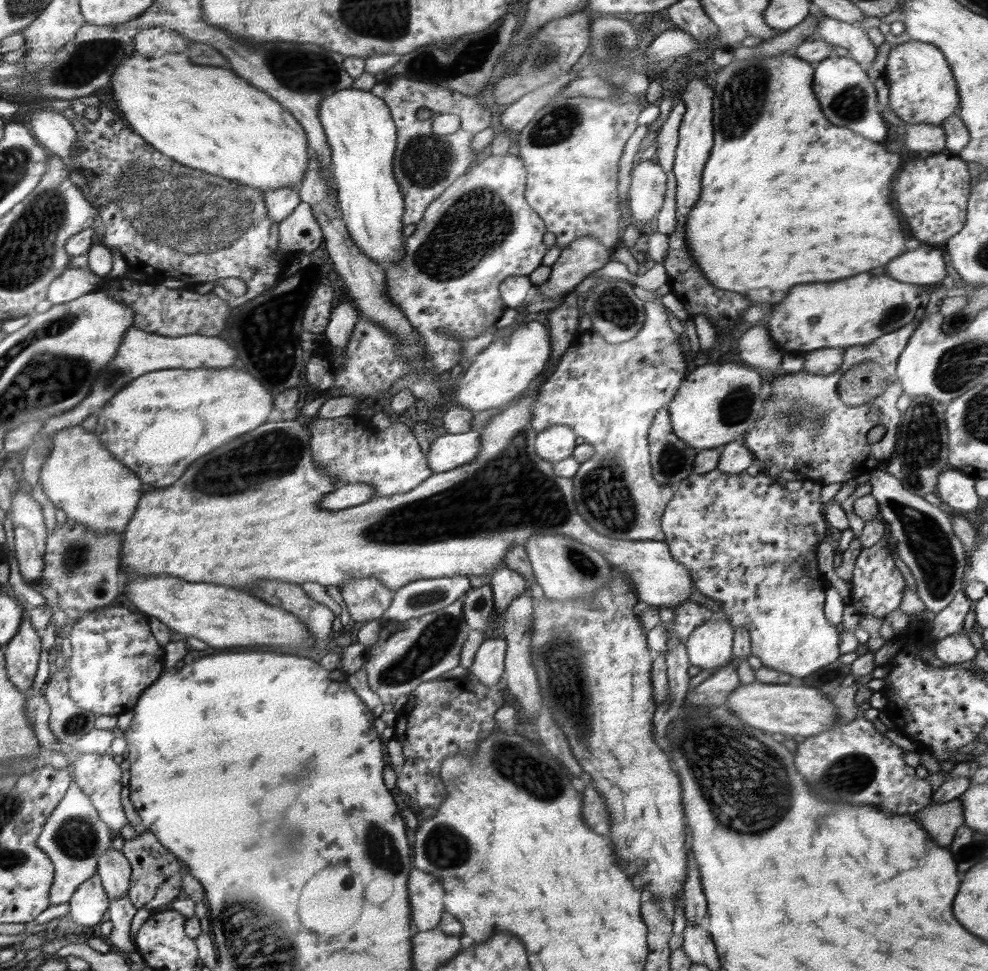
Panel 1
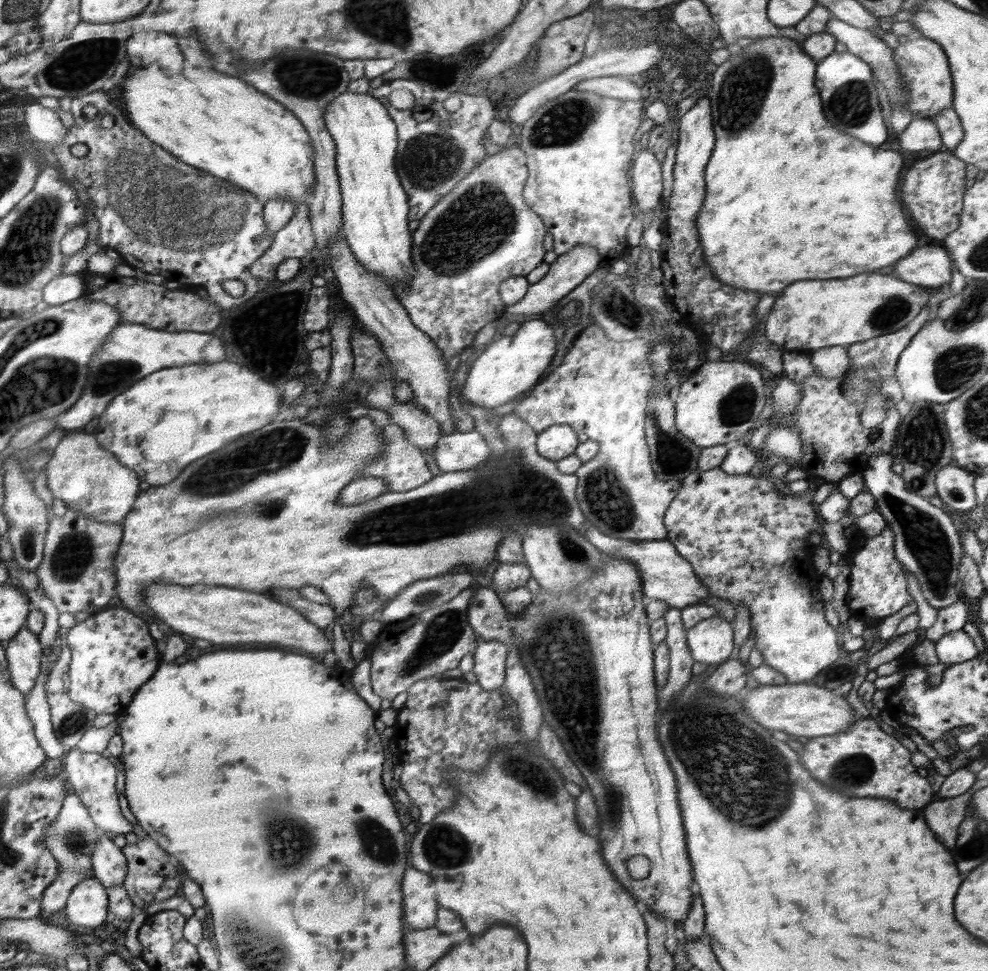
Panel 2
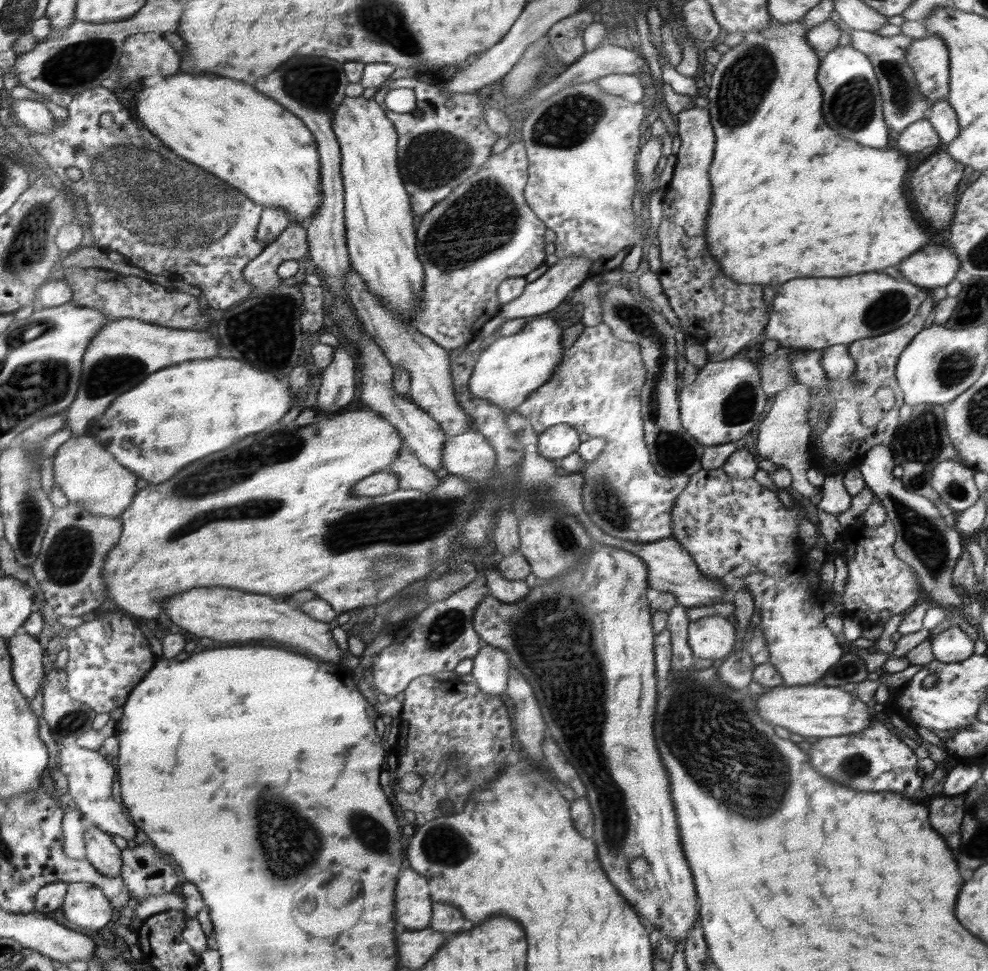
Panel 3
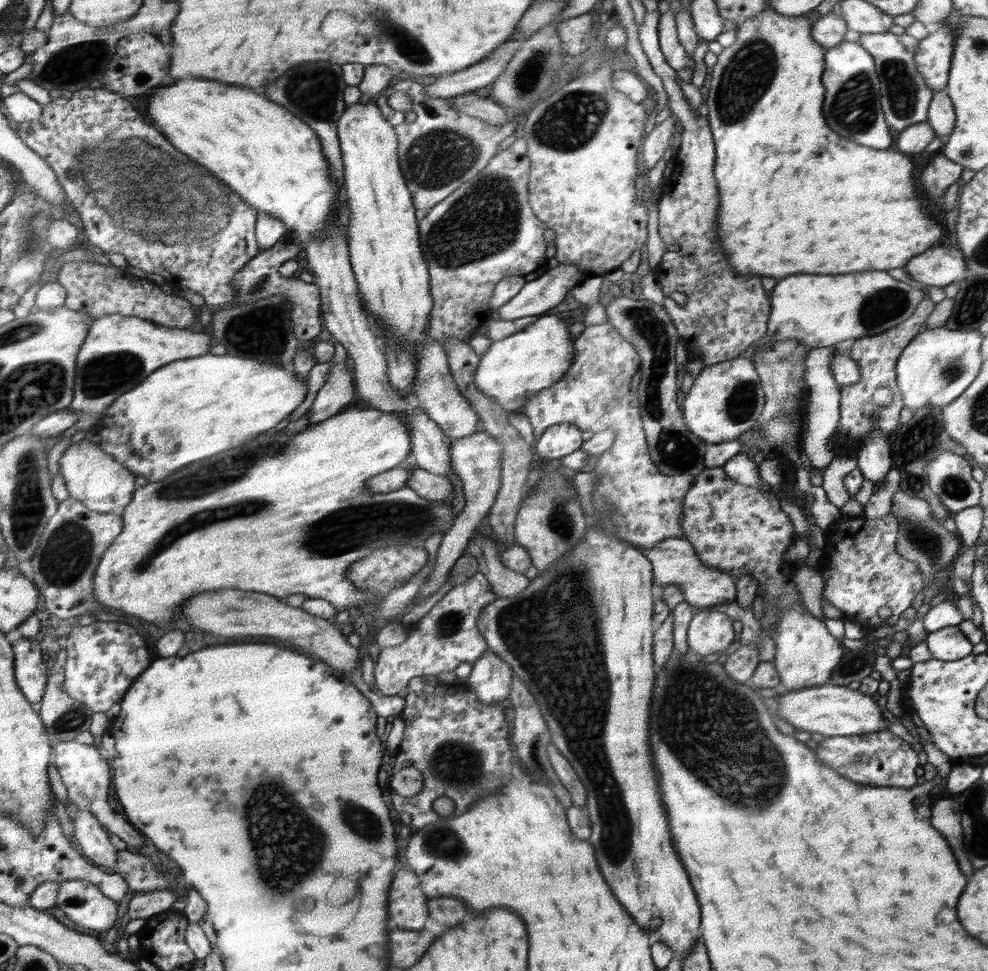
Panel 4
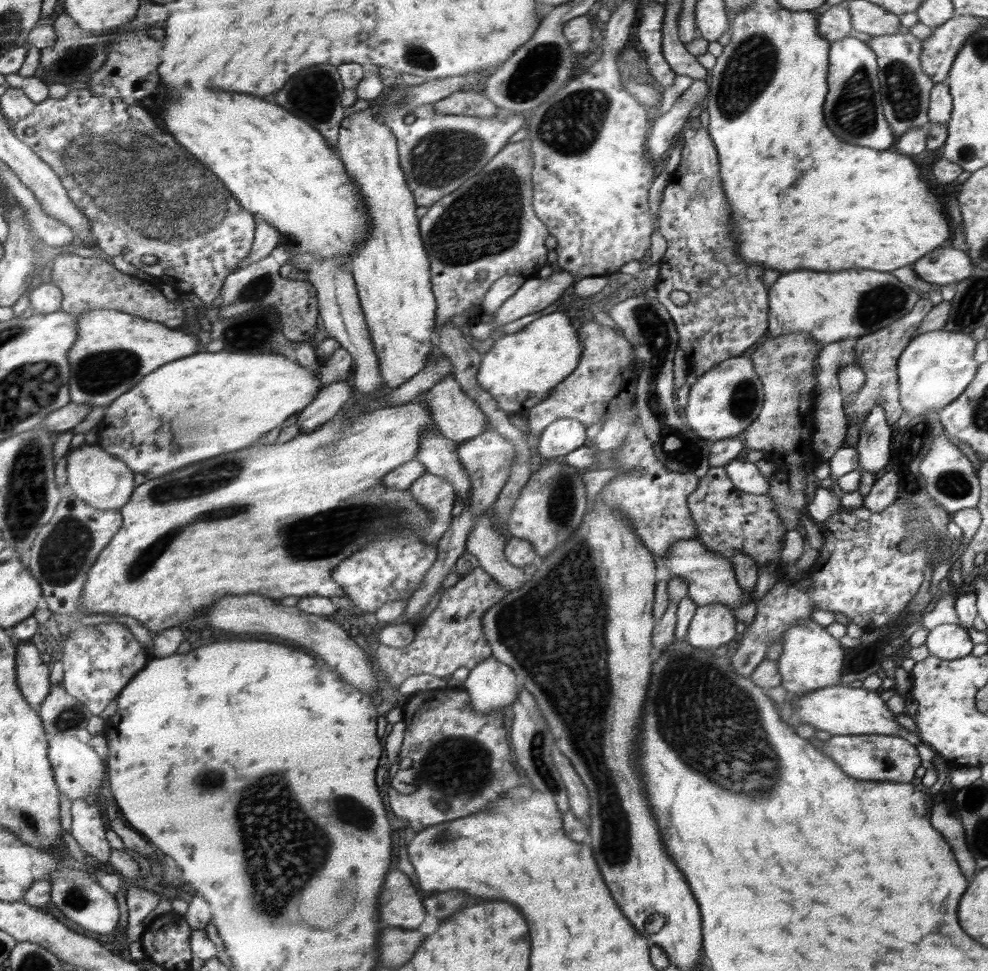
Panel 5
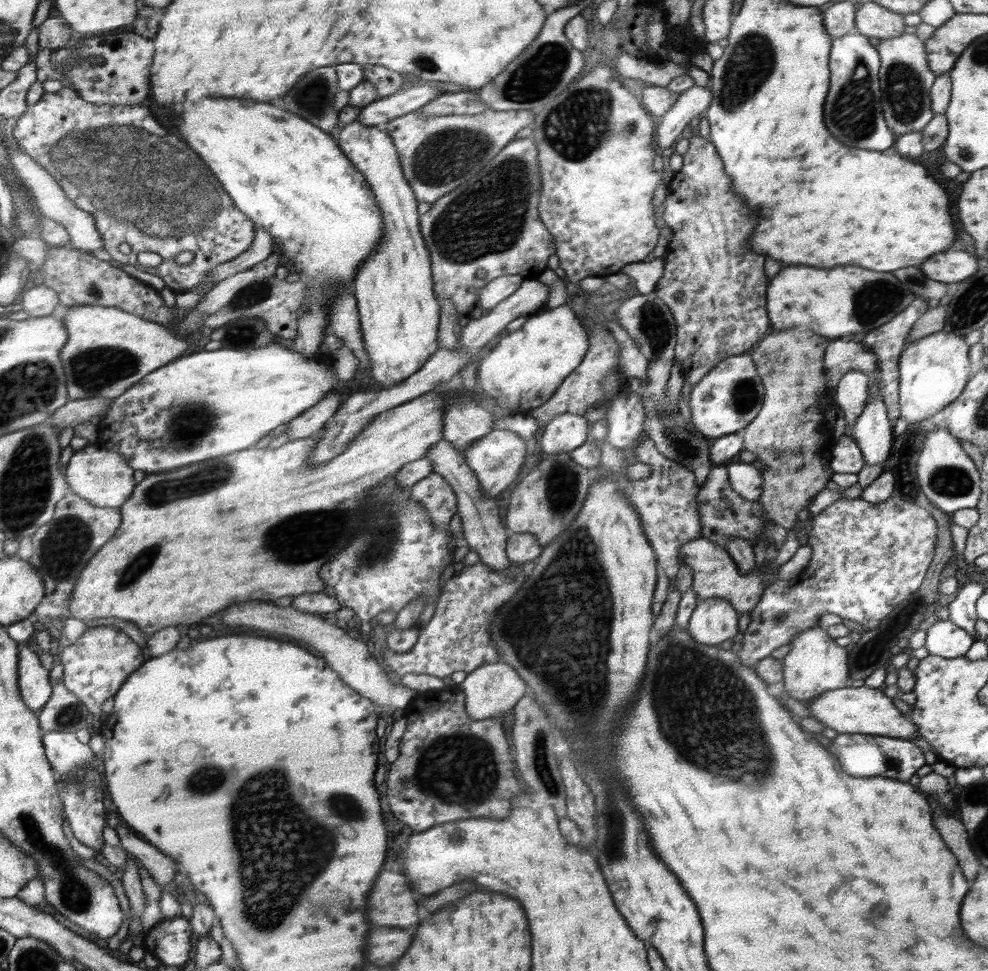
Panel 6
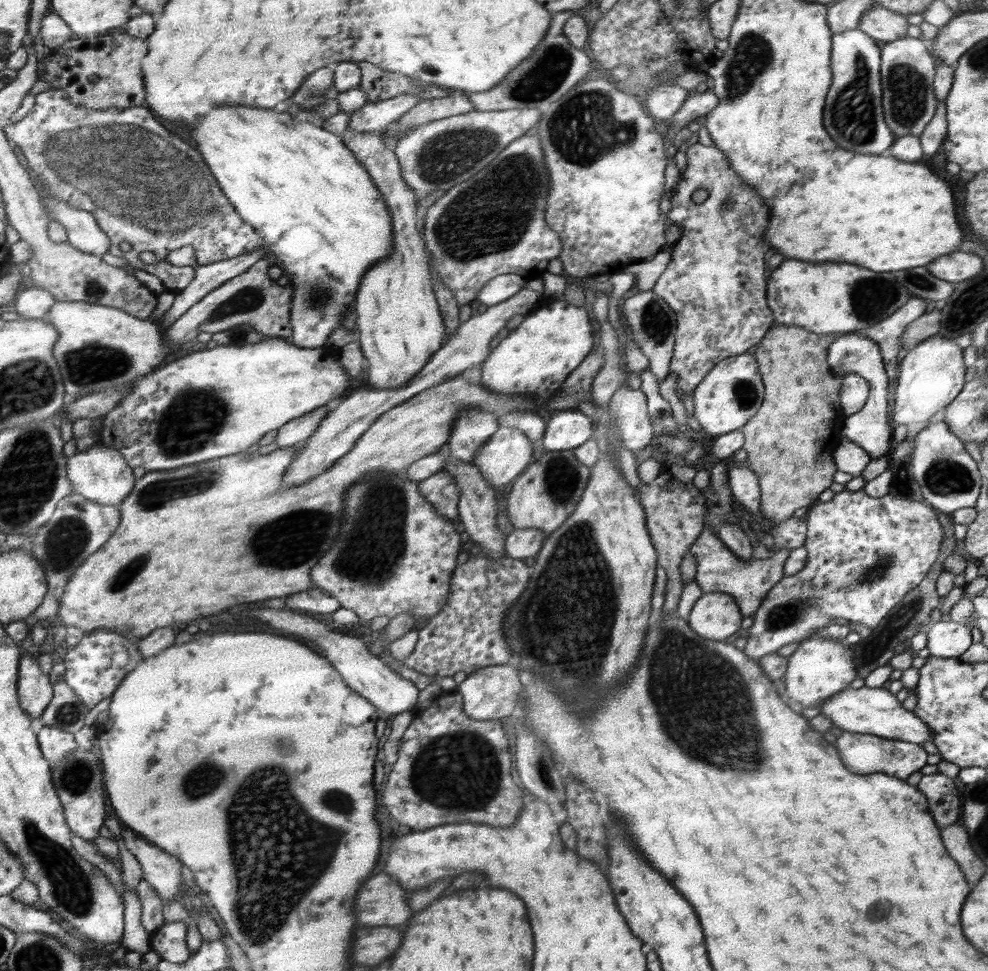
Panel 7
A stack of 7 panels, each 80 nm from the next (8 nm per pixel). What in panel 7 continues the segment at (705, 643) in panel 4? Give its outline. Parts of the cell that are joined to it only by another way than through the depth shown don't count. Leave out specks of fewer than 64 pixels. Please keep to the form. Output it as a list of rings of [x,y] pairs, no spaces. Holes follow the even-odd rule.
[[[714,591],[703,594],[693,604],[687,621],[696,634],[710,640],[725,640],[742,626],[742,618],[731,594]]]

